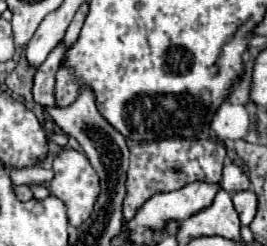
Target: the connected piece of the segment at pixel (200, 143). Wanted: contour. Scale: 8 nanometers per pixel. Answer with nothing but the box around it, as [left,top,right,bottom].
[122,139,226,221]

